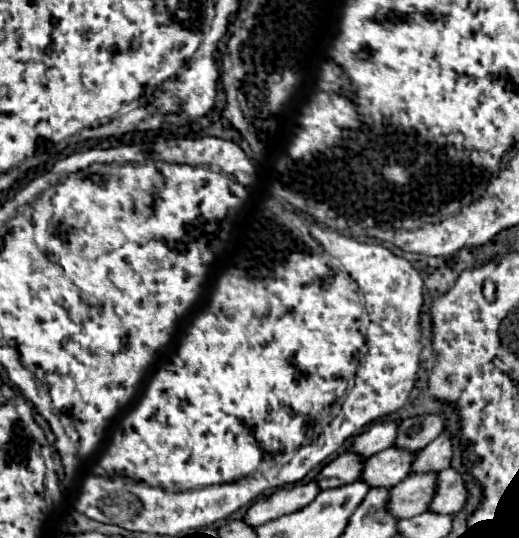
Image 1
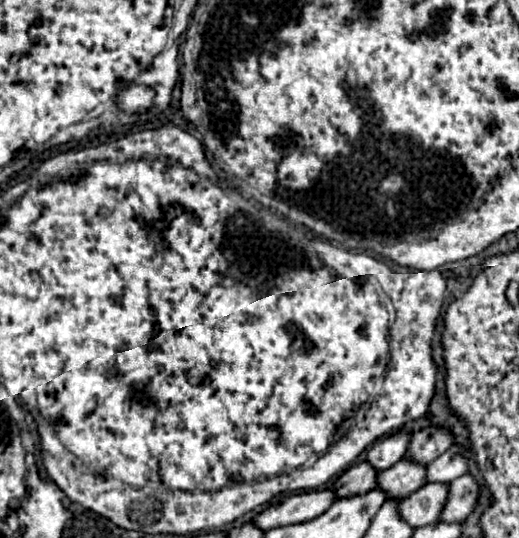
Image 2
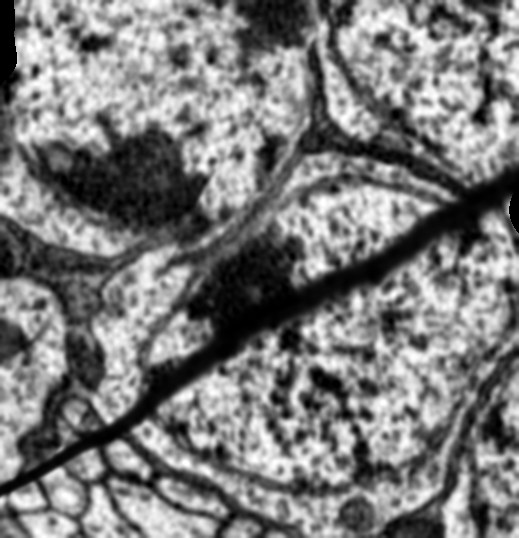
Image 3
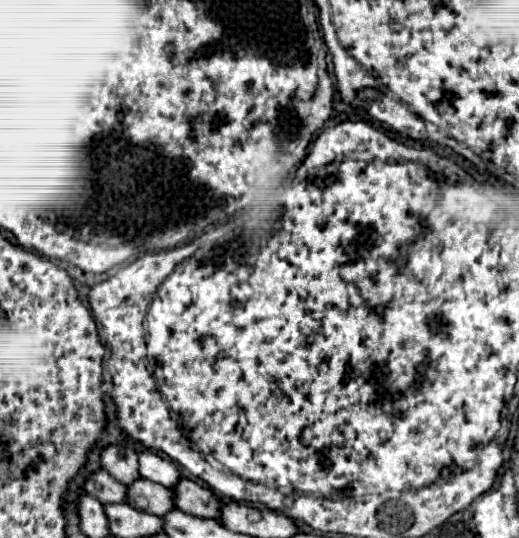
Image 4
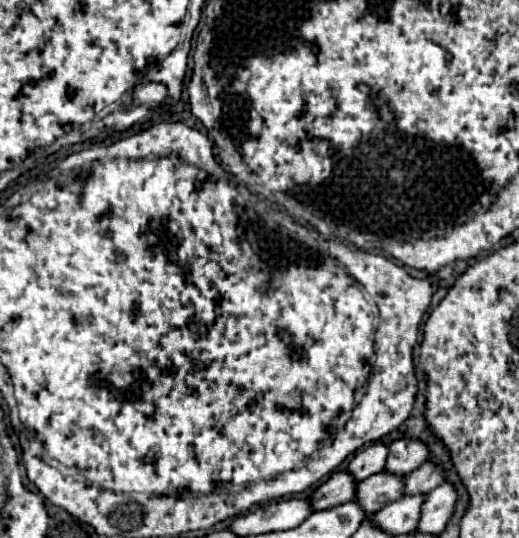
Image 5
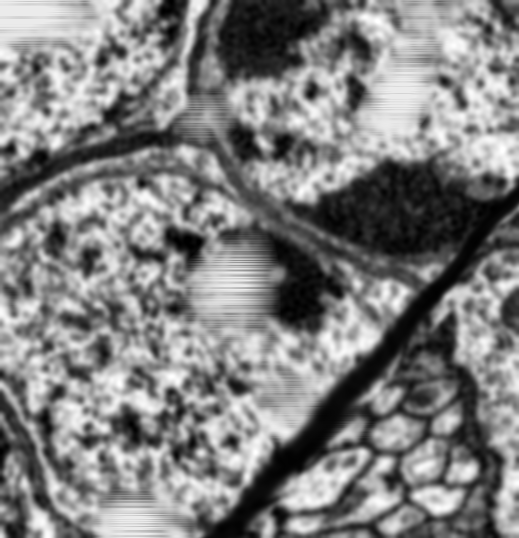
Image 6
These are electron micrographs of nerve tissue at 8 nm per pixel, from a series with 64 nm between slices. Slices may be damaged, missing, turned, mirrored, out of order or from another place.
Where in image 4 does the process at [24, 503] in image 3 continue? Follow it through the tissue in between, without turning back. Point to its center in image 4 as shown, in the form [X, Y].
[91, 520]

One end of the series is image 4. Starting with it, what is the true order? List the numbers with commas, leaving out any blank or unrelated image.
4, 5, 2, 1, 6, 3

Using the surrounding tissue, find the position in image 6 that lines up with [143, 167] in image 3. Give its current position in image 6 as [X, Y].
[395, 194]

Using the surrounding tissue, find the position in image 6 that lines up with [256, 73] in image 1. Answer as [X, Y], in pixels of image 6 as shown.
[222, 76]

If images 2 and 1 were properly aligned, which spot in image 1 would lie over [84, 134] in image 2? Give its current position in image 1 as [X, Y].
[108, 136]

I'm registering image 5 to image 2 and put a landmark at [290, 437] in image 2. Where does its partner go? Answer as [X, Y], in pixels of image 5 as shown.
[277, 441]

